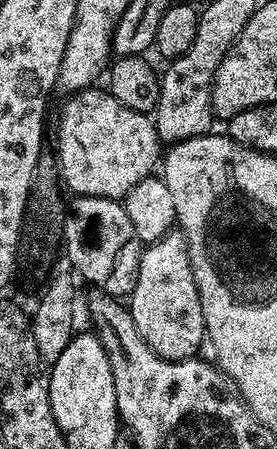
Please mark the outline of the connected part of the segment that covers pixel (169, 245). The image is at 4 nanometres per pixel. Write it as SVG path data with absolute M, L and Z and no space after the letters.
M170 230L160 236L154 244L142 247L137 277L133 291L127 297L127 307L135 330L143 338L145 347L164 360L187 360L198 355L197 352L206 343L203 312L200 310L200 298L193 278L191 253L185 236L179 230Z

